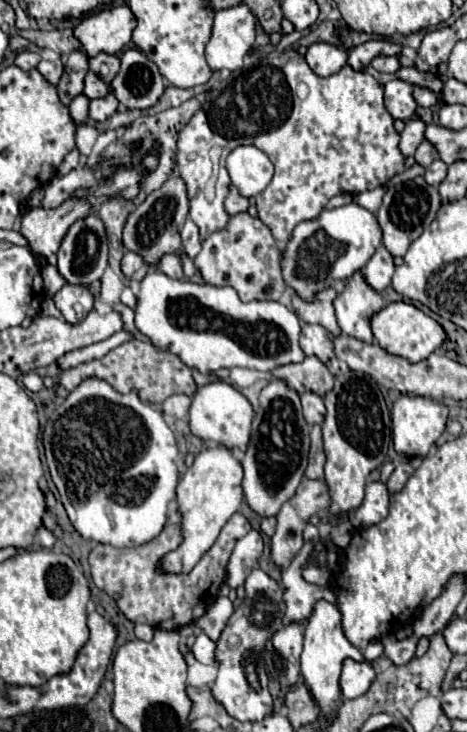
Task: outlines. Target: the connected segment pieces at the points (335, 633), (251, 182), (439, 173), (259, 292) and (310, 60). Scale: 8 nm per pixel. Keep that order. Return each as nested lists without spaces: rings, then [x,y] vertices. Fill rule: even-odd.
[[[318,600],[312,608],[312,614],[304,626],[304,650],[300,656],[302,662],[302,676],[316,700],[316,704],[322,710],[322,716],[328,716],[332,712],[330,702],[340,698],[338,690],[338,678],[342,670],[342,658],[354,658],[354,660],[364,660],[362,652],[354,648],[348,638],[342,632],[342,616],[338,608],[326,600]]]
[[[238,146],[232,150],[226,158],[226,170],[232,184],[246,198],[260,194],[274,174],[270,158],[256,146]]]
[[[434,160],[434,162],[426,168],[424,178],[426,178],[426,182],[428,182],[428,184],[438,186],[438,184],[446,178],[446,170],[448,170],[448,166],[446,166],[442,160]]]
[[[236,214],[230,218],[224,230],[214,232],[202,242],[200,254],[194,258],[202,278],[212,286],[232,286],[244,302],[250,300],[278,300],[286,286],[282,286],[280,272],[280,250],[276,248],[274,236],[260,218]]]
[[[324,42],[308,46],[304,58],[310,70],[318,76],[336,74],[342,66],[346,66],[346,52],[332,44],[324,44]]]

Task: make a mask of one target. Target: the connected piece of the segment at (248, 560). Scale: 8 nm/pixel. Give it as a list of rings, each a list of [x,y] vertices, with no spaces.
[[[250,530],[244,538],[240,538],[232,550],[230,562],[228,562],[228,580],[227,584],[232,589],[237,589],[244,584],[246,574],[250,574],[250,570],[256,566],[258,558],[262,556],[264,550],[264,542],[260,532]]]

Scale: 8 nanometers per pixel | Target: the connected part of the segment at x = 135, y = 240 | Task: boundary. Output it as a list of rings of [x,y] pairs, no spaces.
[[[170,176],[166,184],[152,194],[146,196],[146,200],[128,214],[124,232],[122,232],[122,246],[138,256],[150,266],[156,268],[160,258],[164,254],[172,254],[180,250],[180,230],[188,218],[188,198],[186,198],[186,186],[182,186],[182,180],[178,176]]]

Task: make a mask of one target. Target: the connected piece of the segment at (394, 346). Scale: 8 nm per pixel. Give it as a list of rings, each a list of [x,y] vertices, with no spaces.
[[[390,302],[378,314],[374,314],[372,332],[374,332],[374,340],[386,352],[400,356],[400,358],[406,358],[408,362],[426,360],[446,340],[446,332],[436,320],[426,316],[414,304],[406,304],[406,302]]]

